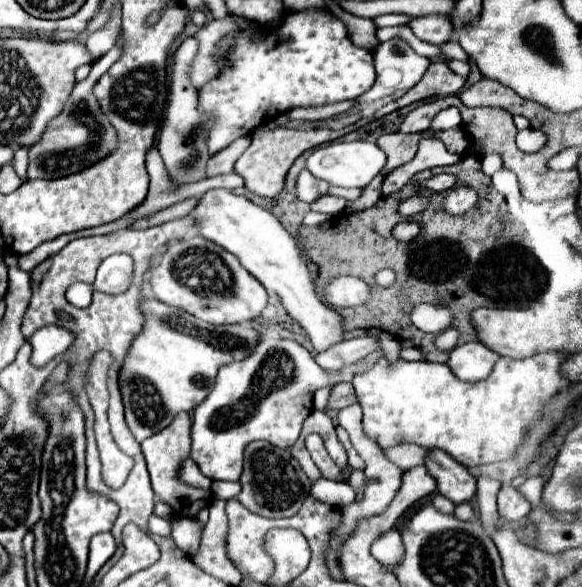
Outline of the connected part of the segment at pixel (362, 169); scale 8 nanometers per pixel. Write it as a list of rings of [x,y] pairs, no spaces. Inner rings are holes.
[[[331,142],[315,148],[311,156],[305,162],[305,168],[315,176],[331,186],[343,186],[343,188],[363,188],[369,184],[371,178],[381,172],[385,162],[385,154],[381,148],[377,148],[373,142]]]

